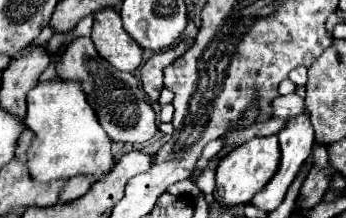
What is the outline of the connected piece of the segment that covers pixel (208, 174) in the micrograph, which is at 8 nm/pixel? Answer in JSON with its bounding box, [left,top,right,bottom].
[193,144,239,194]

